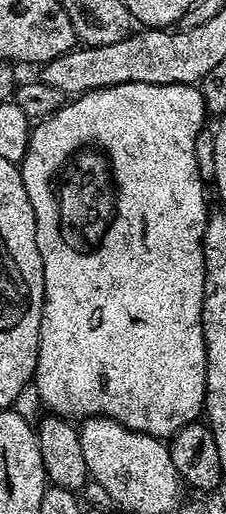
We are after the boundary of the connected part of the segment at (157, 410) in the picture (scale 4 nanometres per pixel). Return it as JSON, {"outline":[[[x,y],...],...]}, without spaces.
{"outline":[[[115,84],[112,87],[97,88],[85,91],[78,97],[64,103],[57,113],[47,119],[40,119],[31,128],[31,137],[27,140],[27,151],[23,154],[21,170],[25,181],[25,193],[29,193],[29,205],[33,205],[33,217],[37,229],[37,249],[41,253],[43,262],[43,276],[45,277],[45,293],[43,294],[43,316],[41,317],[41,333],[39,334],[39,352],[35,366],[35,383],[40,393],[42,406],[52,415],[60,416],[72,421],[82,421],[88,417],[102,417],[115,419],[134,431],[152,435],[154,439],[170,440],[182,427],[196,422],[204,414],[207,401],[207,350],[203,336],[203,294],[205,293],[205,257],[203,256],[203,234],[207,228],[209,210],[207,199],[203,196],[203,183],[199,180],[199,159],[195,156],[195,146],[199,143],[199,130],[203,127],[203,119],[207,115],[207,106],[203,103],[203,93],[198,86],[192,84]]]}

